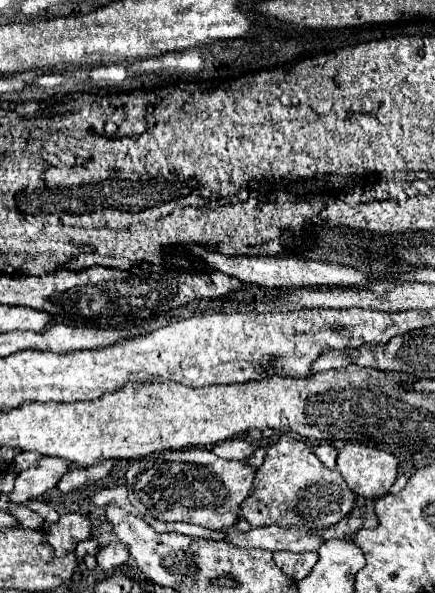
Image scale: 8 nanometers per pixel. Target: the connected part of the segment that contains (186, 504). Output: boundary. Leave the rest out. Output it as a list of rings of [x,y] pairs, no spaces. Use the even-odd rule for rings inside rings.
[[[199,447],[135,459],[125,473],[129,501],[139,513],[163,523],[185,521],[207,529],[231,527],[237,521],[239,505],[247,499],[253,477],[255,469],[247,467],[245,461],[229,461]]]

